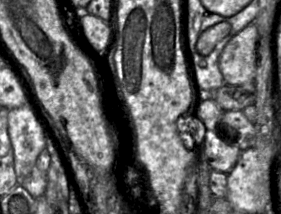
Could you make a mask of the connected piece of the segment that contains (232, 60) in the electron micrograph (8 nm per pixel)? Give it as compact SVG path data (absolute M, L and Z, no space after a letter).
M254 23L235 34L219 57L219 68L226 84L255 84L258 29Z

